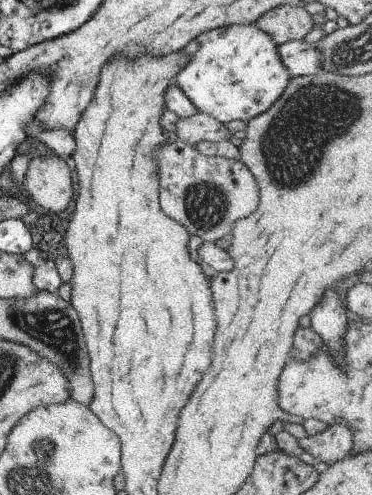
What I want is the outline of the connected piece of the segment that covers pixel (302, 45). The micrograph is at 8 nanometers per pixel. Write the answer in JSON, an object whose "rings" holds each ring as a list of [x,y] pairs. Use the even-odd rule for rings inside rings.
{"rings":[[[304,39],[278,45],[278,54],[293,77],[318,75],[323,71],[317,46],[305,42]]]}

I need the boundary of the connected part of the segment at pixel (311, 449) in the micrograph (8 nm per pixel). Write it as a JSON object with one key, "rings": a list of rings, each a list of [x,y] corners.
{"rings":[[[334,422],[324,432],[298,439],[298,444],[308,454],[320,460],[322,468],[338,460],[342,460],[354,448],[354,434],[348,422]]]}

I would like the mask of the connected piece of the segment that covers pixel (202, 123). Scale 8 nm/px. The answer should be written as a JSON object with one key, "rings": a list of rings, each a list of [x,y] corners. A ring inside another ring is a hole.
{"rings":[[[197,112],[190,118],[178,119],[176,132],[172,136],[194,146],[200,141],[226,142],[232,138],[230,130],[225,124],[217,121],[213,116]]]}

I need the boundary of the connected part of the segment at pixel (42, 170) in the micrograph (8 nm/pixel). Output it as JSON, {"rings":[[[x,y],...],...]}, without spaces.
{"rings":[[[56,153],[33,157],[22,189],[38,206],[61,215],[74,197],[70,171],[64,158]]]}

